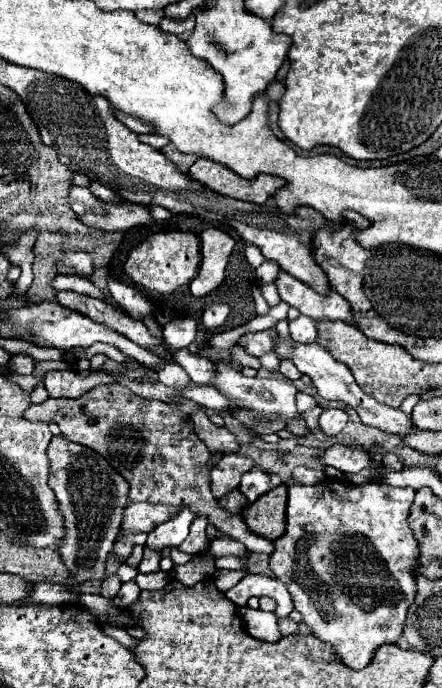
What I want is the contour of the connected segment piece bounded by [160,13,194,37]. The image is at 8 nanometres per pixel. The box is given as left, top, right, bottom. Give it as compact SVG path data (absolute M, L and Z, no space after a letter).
M194 13L188 19L184 19L184 21L168 21L168 19L162 19L162 23L160 23L160 29L162 31L168 31L168 33L174 33L174 35L180 35L180 37L188 35L192 31L190 27L194 27Z

